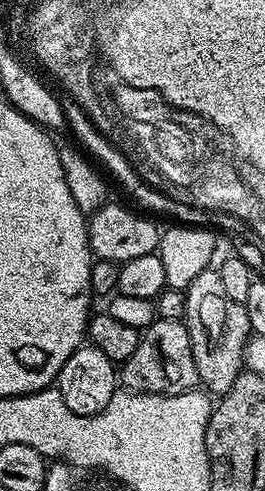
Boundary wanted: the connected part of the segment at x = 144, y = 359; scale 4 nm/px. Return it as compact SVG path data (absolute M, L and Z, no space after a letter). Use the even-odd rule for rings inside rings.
M155 319L139 336L136 351L132 351L127 361L121 362L120 381L131 393L185 393L193 390L199 380L185 324Z

